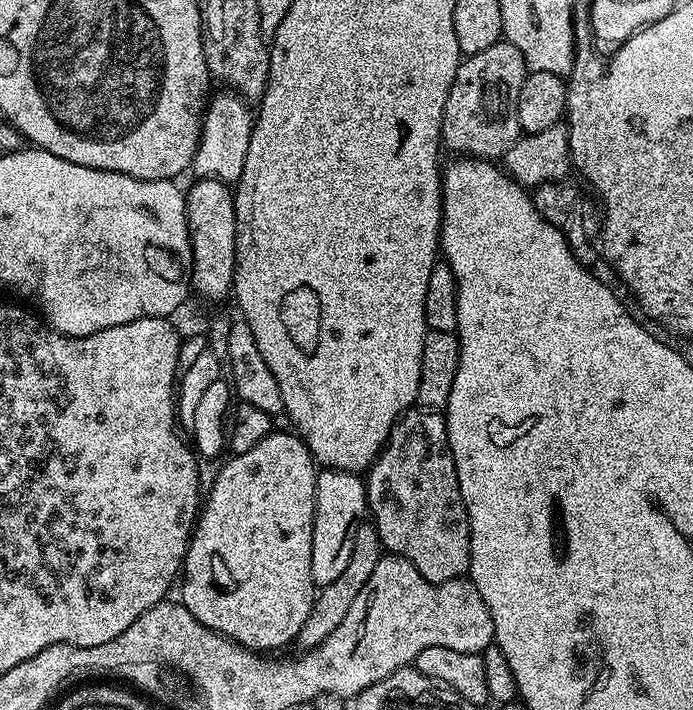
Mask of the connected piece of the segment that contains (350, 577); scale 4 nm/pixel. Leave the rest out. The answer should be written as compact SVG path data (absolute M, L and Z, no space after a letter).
M365 522L358 526L358 534L354 534L354 547L350 553L350 563L347 564L346 570L342 570L342 575L334 578L330 586L319 589L314 598L314 606L310 610L310 618L302 622L302 630L297 634L295 643L301 644L301 649L307 650L314 648L316 645L326 642L338 626L342 626L343 620L346 619L346 613L350 611L350 606L354 606L354 598L362 594L362 586L370 582L370 574L374 574L374 566L385 555L382 542L378 538L376 525L371 522Z

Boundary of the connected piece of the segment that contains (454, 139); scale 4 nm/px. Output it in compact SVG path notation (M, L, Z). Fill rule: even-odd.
M507 42L487 46L481 53L461 59L442 122L442 144L461 157L495 161L514 146L522 133L518 122L518 90L530 69L522 50Z

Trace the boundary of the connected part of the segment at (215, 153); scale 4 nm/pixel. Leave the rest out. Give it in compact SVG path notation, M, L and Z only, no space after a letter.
M220 90L206 105L204 123L200 126L200 145L192 159L190 169L193 177L201 180L223 180L232 186L240 179L246 150L250 150L250 138L254 123L254 112L245 101L231 90Z

